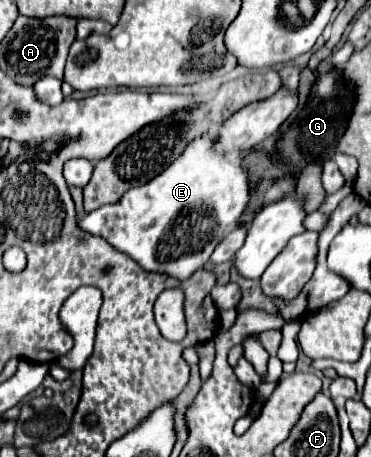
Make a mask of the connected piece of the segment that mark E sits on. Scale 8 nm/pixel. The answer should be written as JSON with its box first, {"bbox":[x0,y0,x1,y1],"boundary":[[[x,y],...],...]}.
{"bbox":[78,135,248,279],"boundary":[[[212,135],[200,137],[188,145],[188,149],[168,167],[160,177],[152,179],[146,185],[130,189],[120,203],[104,205],[84,219],[78,221],[78,227],[90,235],[104,237],[112,247],[130,255],[140,267],[154,273],[164,273],[176,279],[188,279],[192,273],[202,269],[208,263],[212,249],[220,239],[236,227],[244,207],[248,203],[248,175],[240,165],[232,165],[224,159],[222,153],[216,153],[212,147]]]}

